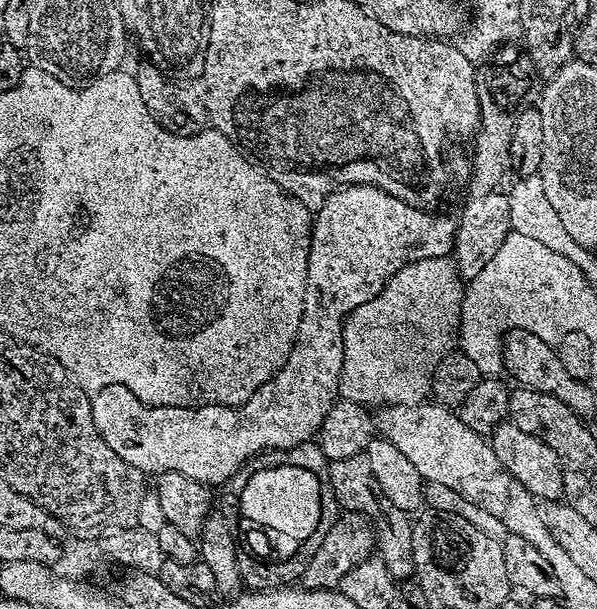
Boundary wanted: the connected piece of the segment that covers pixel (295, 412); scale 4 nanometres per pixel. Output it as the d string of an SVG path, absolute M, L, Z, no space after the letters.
M341 186L339 190L336 190L333 194L328 195L328 199L324 201L322 205L318 207L314 214L314 221L312 224L312 243L310 244L310 248L308 249L308 293L304 296L304 315L302 316L302 320L300 321L300 328L296 333L296 344L293 346L292 350L288 353L287 360L284 361L282 365L280 365L280 369L273 374L270 380L266 380L266 384L262 384L252 395L250 396L250 400L246 400L243 404L238 406L222 406L219 404L181 404L179 406L149 406L148 403L144 402L138 396L134 396L134 392L130 392L130 388L126 388L122 384L110 384L106 388L102 388L98 391L97 394L91 395L92 399L92 411L94 412L94 428L98 428L98 432L102 436L102 440L106 440L106 444L110 444L110 448L114 448L114 452L118 452L118 456L122 456L122 460L126 460L126 464L134 464L134 468L136 470L143 470L145 472L151 472L151 470L156 470L155 472L163 472L166 470L177 470L178 472L186 472L187 475L194 476L195 479L198 479L200 482L204 482L207 486L213 488L219 488L223 482L228 482L231 480L232 477L235 476L236 473L240 470L240 465L243 464L247 458L252 458L255 454L260 454L263 450L292 450L295 446L300 446L303 442L308 442L311 440L313 441L314 435L319 431L321 424L323 424L323 420L326 418L326 414L330 412L331 406L336 402L338 399L338 395L341 393L342 390L342 379L344 377L344 320L348 317L349 314L352 313L353 310L356 309L357 306L360 306L361 303L367 302L369 298L372 297L373 294L380 293L383 290L384 286L388 281L393 278L403 266L408 265L409 262L417 262L418 260L422 260L423 258L433 258L433 257L443 257L451 255L452 252L452 241L456 239L456 231L458 229L458 222L455 217L447 218L444 214L432 214L436 212L429 212L427 209L421 208L416 205L412 205L409 202L404 202L401 198L395 198L393 194L388 194L384 190L380 189L379 186Z

